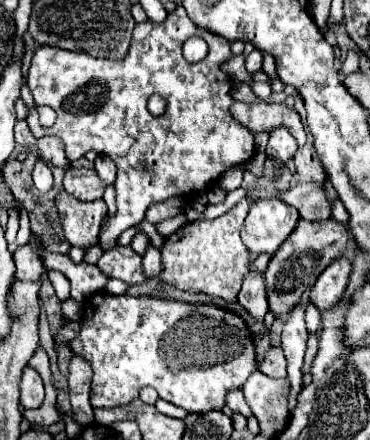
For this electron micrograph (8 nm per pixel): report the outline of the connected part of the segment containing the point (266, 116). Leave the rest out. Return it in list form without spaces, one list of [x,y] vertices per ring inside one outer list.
[[[235,102],[231,106],[231,112],[235,118],[239,118],[251,132],[261,132],[269,130],[269,126],[279,126],[287,124],[291,134],[295,136],[297,144],[305,144],[305,130],[299,120],[299,114],[293,108],[285,108],[283,104],[245,104],[245,102]]]

